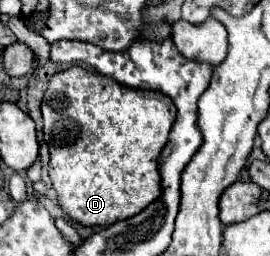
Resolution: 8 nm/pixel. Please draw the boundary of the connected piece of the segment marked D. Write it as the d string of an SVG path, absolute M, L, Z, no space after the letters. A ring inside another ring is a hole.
M72 66L52 76L42 116L44 140L50 146L48 174L70 220L108 226L136 216L160 198L158 156L176 122L176 106L166 94L134 90L96 70Z

